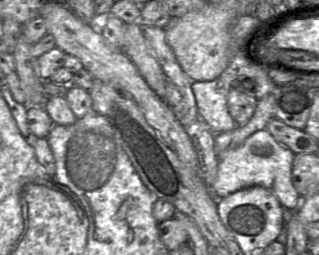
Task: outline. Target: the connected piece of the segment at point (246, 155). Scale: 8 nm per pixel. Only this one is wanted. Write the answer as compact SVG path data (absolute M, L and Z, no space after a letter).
M267 129L253 133L245 141L218 156L216 178L211 186L211 192L217 198L251 186L262 186L271 191L283 208L296 211L302 202L292 183L292 163L294 153L277 142Z

